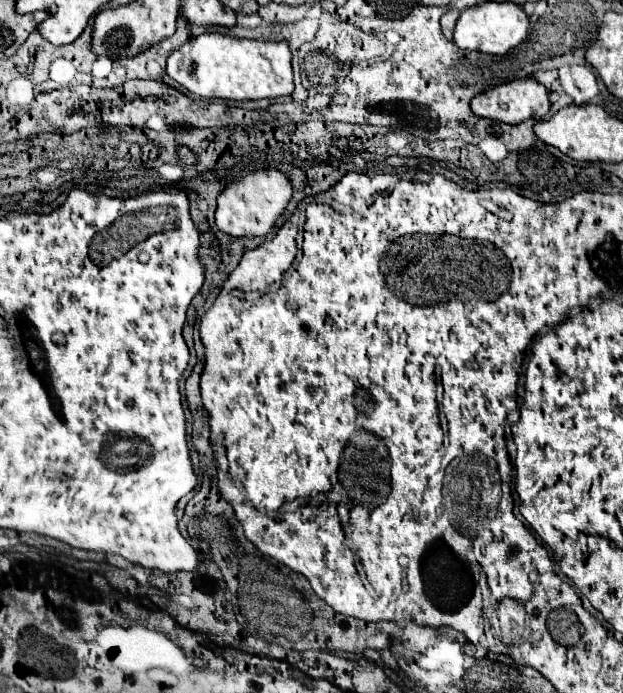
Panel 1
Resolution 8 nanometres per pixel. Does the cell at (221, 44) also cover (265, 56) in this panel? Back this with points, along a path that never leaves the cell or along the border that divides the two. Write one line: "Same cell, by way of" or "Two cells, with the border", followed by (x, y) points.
Same cell, by way of (262, 48)

